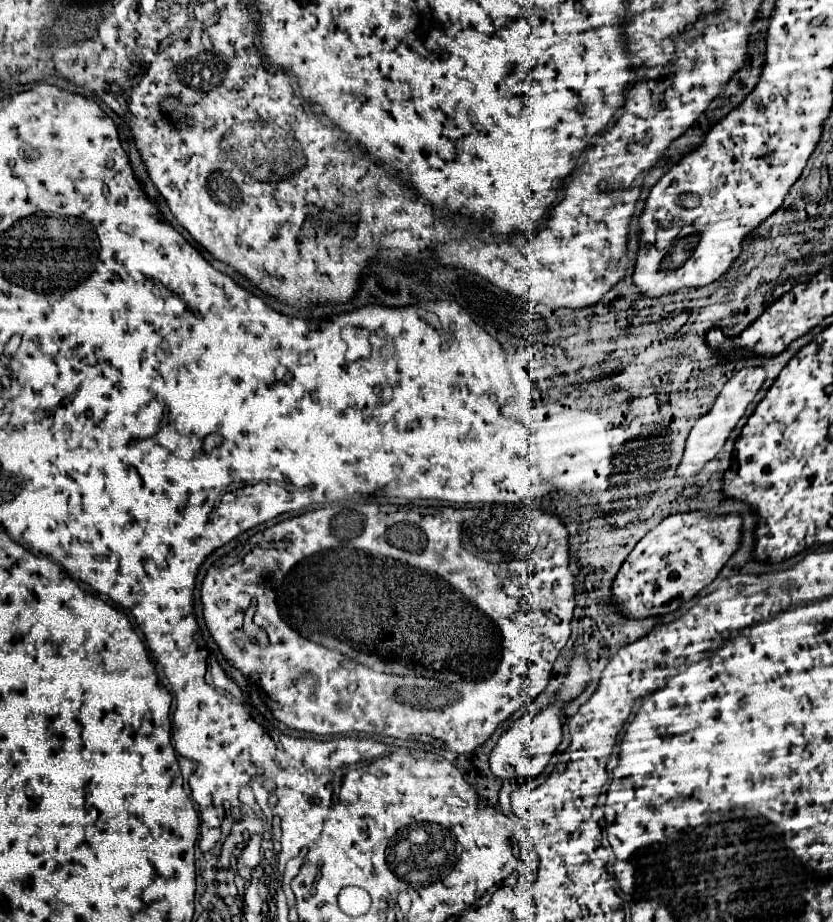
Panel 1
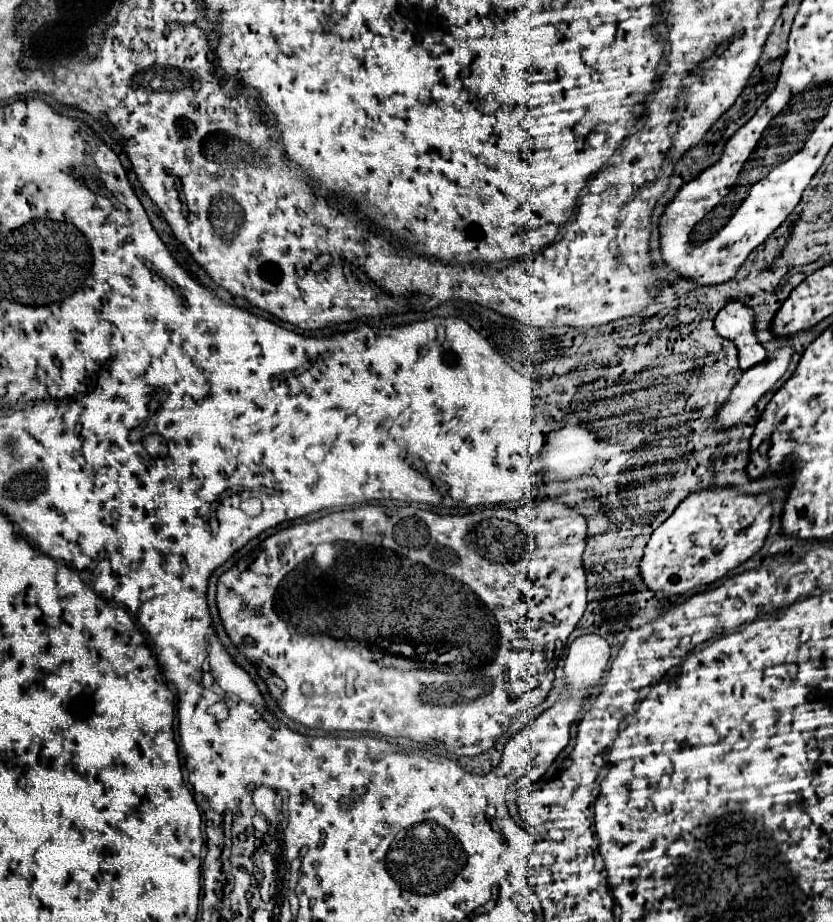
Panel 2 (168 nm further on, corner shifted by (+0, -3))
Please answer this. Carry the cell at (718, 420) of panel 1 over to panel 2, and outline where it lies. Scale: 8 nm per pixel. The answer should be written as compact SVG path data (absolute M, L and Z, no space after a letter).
M777 348L773 352L773 358L767 356L763 362L743 372L741 380L735 384L729 396L729 402L719 410L717 420L723 426L733 426L739 418L743 418L743 414L751 410L759 398L769 392L773 384L785 374L793 352L793 348Z

